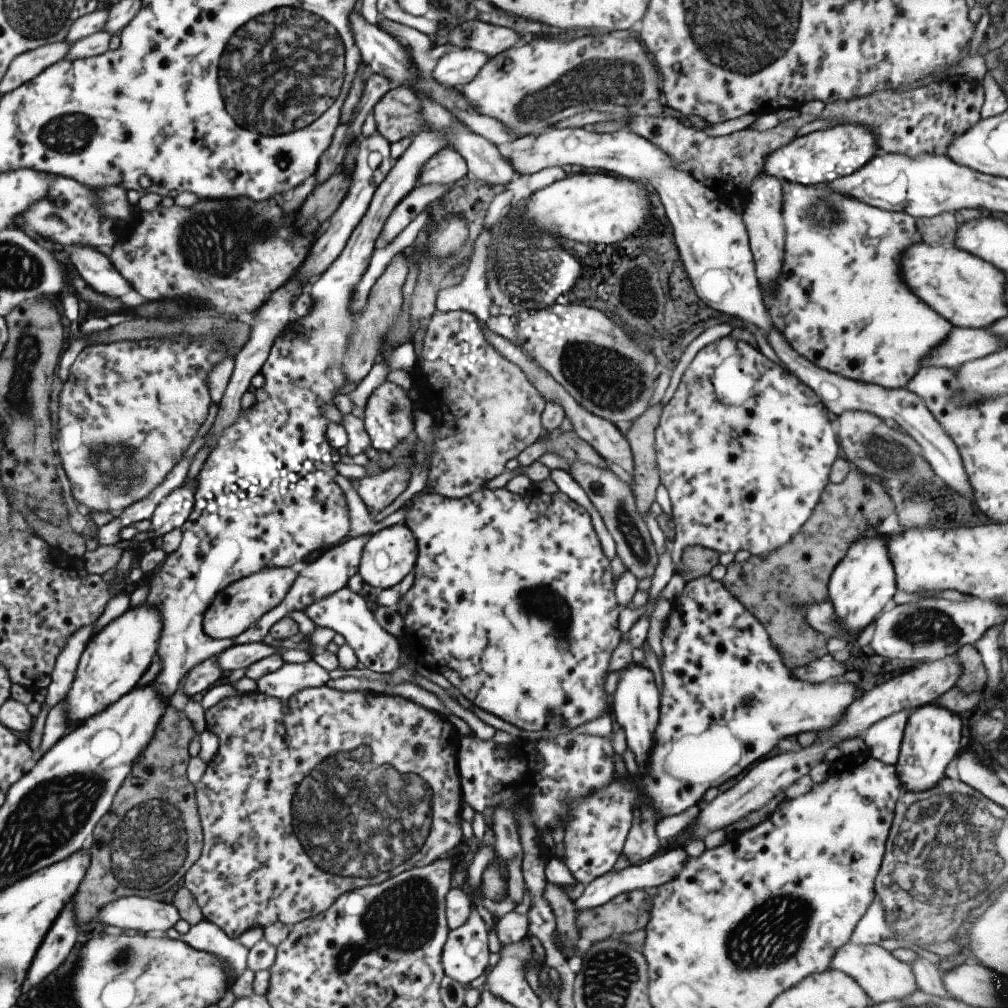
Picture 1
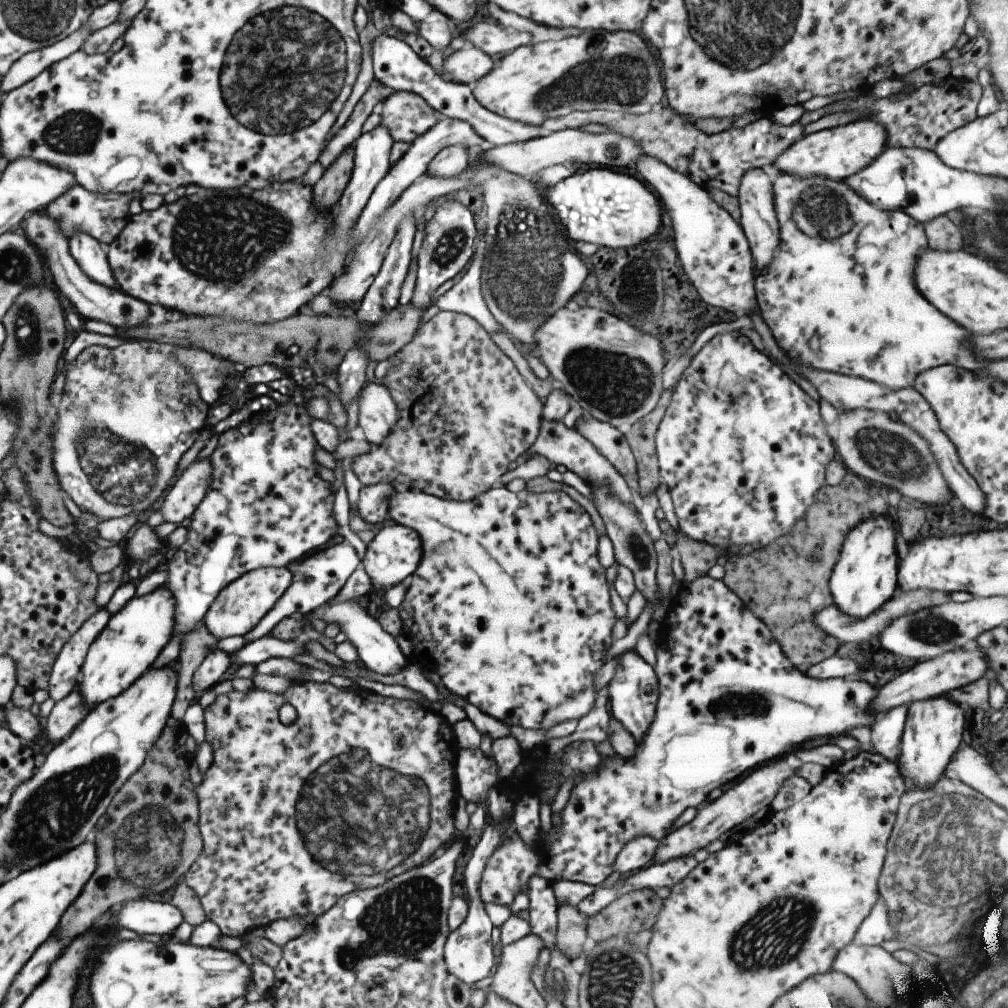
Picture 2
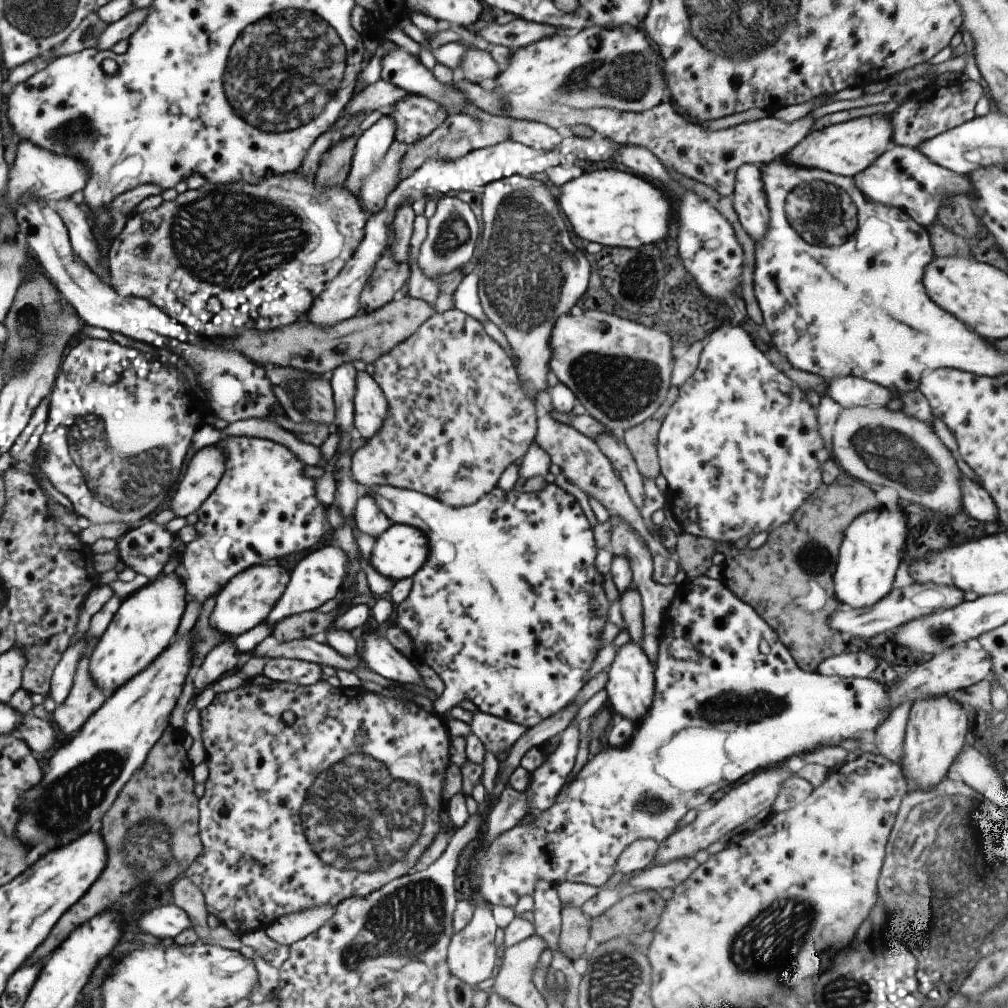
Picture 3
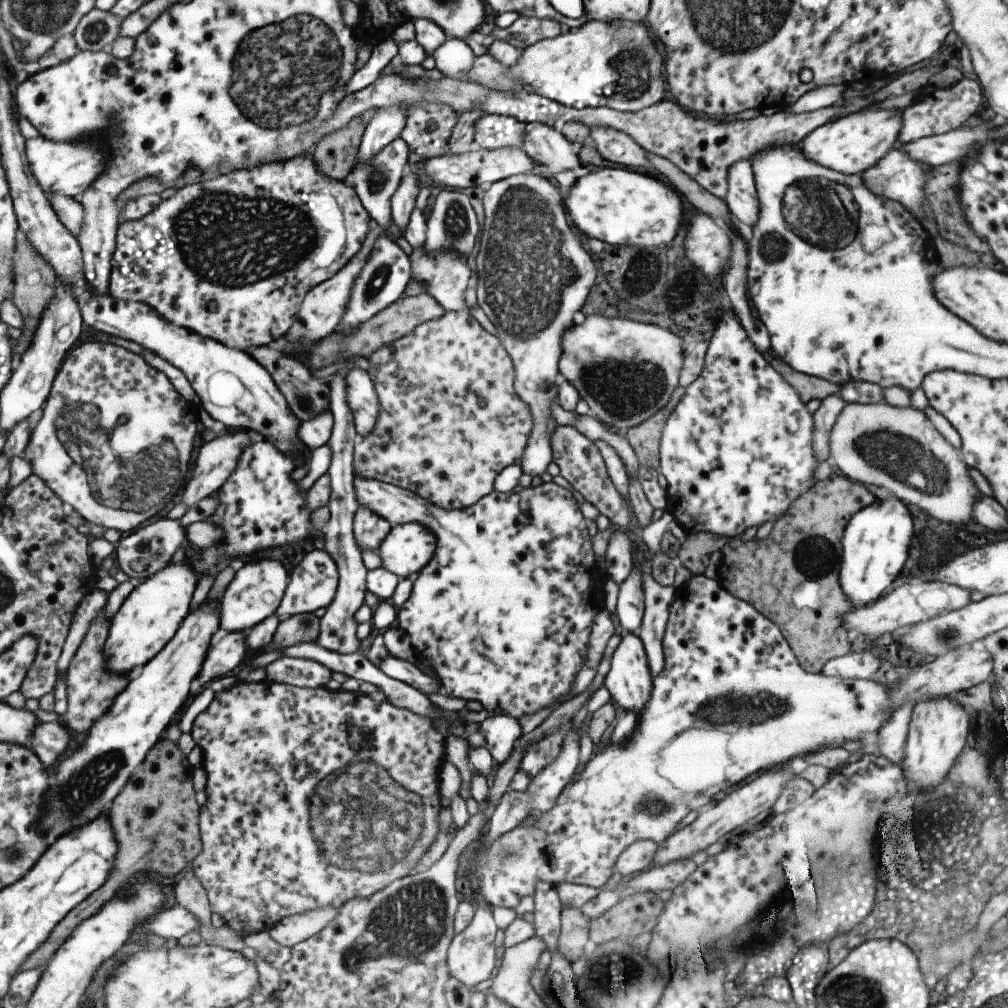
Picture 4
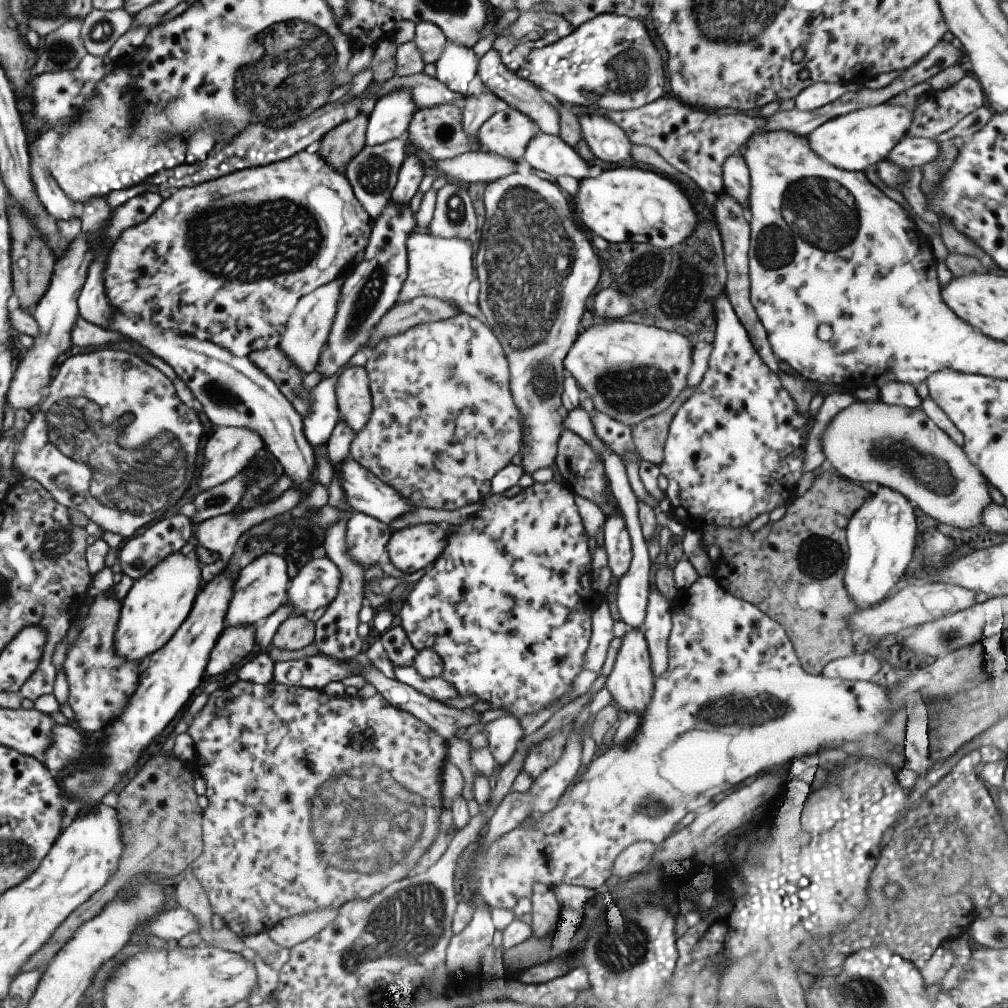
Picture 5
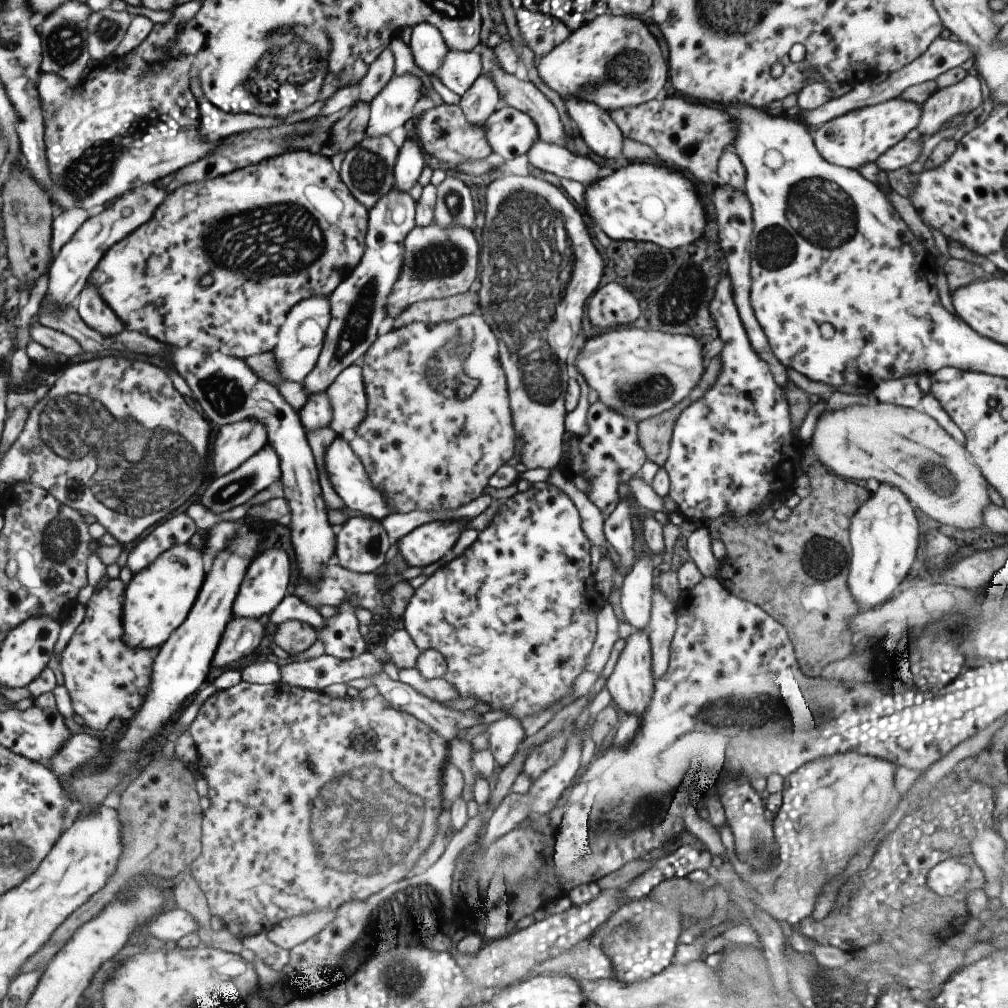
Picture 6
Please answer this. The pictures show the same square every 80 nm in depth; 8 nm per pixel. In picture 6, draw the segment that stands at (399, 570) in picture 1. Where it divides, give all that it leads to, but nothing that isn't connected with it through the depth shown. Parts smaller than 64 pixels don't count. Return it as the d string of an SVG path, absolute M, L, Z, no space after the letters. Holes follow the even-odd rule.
M437 519L402 536L397 542L398 552L406 566L427 566L437 562L447 550L453 547L465 524L459 521Z

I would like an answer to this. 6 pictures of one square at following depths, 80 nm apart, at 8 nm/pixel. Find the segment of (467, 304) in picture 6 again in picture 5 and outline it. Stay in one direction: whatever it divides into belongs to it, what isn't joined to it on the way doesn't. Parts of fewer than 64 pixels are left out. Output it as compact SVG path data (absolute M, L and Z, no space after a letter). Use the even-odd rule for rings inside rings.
M417 297L406 303L395 303L379 320L364 351L383 337L405 332L416 324L442 321L459 313L460 308L455 303L435 297Z

